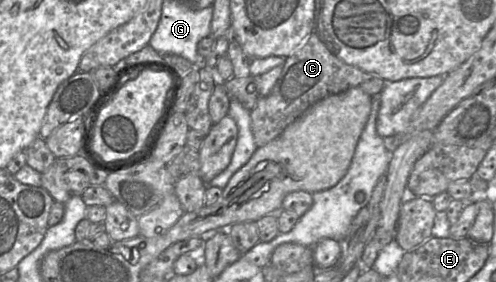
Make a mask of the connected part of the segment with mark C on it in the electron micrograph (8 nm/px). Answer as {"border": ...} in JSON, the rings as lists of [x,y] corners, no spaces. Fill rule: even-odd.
{"border":[[[312,32],[305,42],[285,59],[282,72],[271,92],[259,97],[254,108],[250,110],[250,128],[254,142],[257,147],[268,144],[310,106],[327,96],[358,87],[374,97],[383,90],[385,83],[382,78],[340,60],[319,36]]]}

